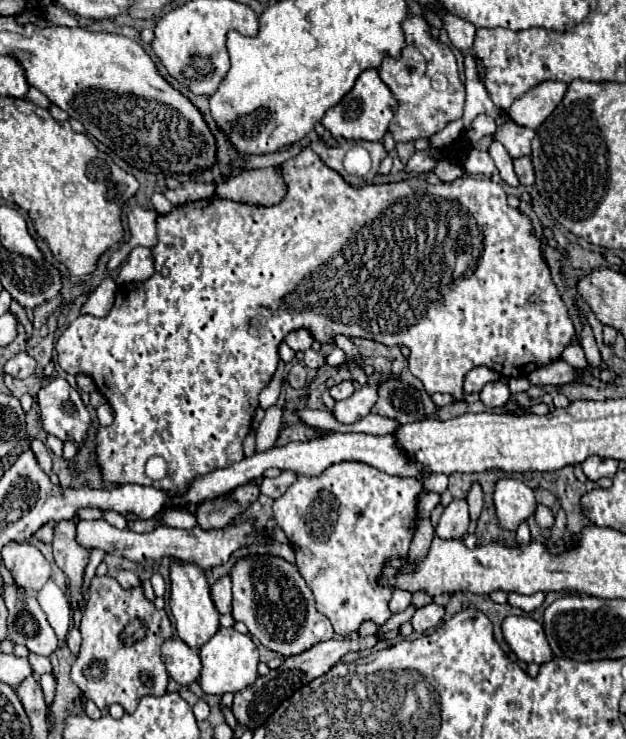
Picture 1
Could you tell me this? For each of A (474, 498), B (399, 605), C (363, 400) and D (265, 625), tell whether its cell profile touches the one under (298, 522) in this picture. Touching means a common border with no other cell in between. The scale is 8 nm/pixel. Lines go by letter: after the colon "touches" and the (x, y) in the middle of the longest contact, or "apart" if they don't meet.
A: apart
B: touches (388, 603)
C: apart
D: touches (314, 599)

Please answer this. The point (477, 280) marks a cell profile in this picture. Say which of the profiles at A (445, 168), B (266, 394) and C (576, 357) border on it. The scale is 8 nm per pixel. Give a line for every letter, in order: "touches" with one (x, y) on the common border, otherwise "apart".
A: touches (452, 180)
B: touches (267, 384)
C: touches (563, 350)

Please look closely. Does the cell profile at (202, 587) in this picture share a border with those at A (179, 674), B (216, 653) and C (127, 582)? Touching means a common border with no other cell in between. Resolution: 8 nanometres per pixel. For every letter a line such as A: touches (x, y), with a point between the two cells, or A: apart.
A: touches (185, 642)
B: touches (210, 638)
C: apart

